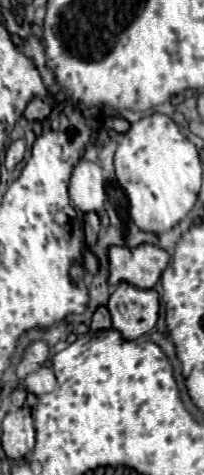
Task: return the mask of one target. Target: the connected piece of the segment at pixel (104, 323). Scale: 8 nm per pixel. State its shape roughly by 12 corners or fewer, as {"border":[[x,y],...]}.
{"border":[[107,306],[98,307],[90,331],[109,330],[112,322]]}

